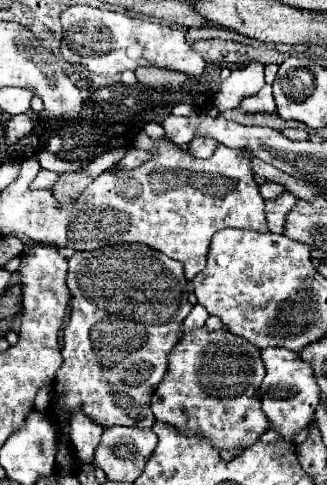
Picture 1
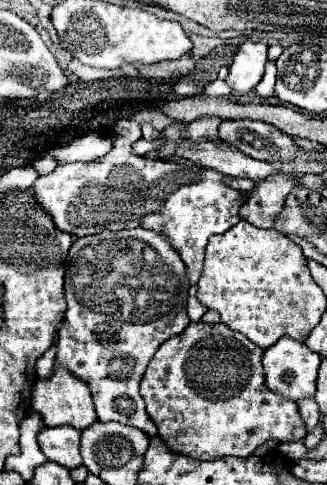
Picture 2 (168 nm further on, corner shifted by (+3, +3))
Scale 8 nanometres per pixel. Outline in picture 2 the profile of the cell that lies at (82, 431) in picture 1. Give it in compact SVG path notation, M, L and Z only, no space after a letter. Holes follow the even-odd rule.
M55 365L49 379L39 379L33 385L33 391L31 391L31 409L35 413L41 413L41 417L43 417L43 421L45 421L47 427L53 427L53 425L71 425L71 427L83 431L85 427L93 425L97 421L89 387L77 375L69 373L69 369L65 369L65 365Z

